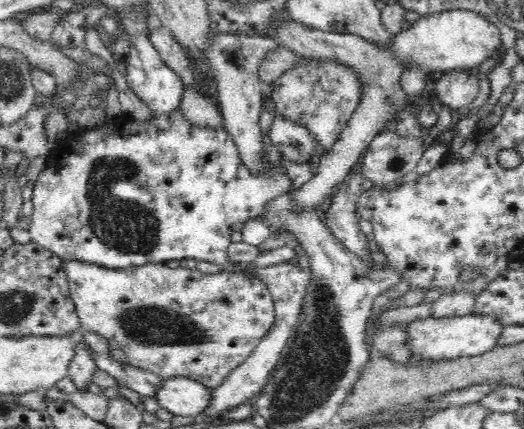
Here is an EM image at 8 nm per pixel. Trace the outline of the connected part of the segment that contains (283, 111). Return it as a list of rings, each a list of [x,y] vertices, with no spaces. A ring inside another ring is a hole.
[[[308,59],[304,64],[298,64],[292,71],[287,71],[283,76],[271,85],[272,96],[276,105],[276,113],[284,118],[290,118],[293,122],[304,124],[317,137],[318,146],[317,153],[310,160],[311,172],[315,169],[318,161],[321,159],[328,148],[340,138],[346,123],[350,122],[350,116],[353,116],[358,100],[360,100],[360,81],[356,74],[350,69],[330,60]]]

